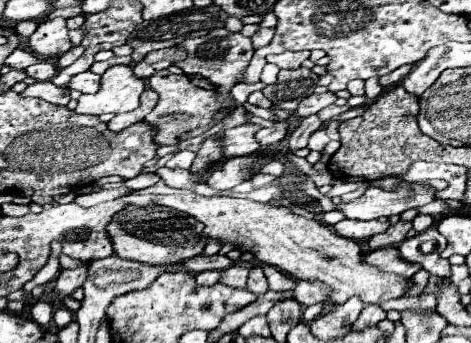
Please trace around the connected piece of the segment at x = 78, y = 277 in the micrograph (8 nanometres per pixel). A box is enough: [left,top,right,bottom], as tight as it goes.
[56,264,88,296]

